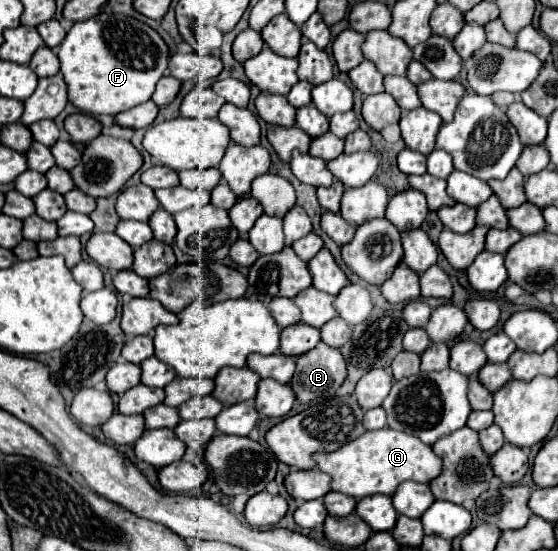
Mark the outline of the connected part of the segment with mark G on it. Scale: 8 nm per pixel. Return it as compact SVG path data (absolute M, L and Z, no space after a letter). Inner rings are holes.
M390 428L364 432L360 438L344 444L336 452L314 454L314 460L322 472L332 476L332 490L354 496L358 500L372 494L392 496L398 484L406 480L430 482L442 470L442 460L432 452L432 446L424 444L416 436Z

